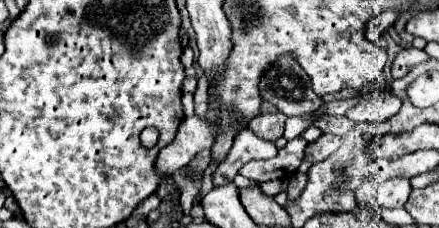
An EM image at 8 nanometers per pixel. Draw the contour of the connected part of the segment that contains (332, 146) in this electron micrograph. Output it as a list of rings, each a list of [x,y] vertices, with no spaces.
[[[322,134],[316,142],[308,144],[306,150],[304,150],[304,160],[316,164],[316,162],[322,162],[326,160],[332,152],[336,152],[340,148],[340,136],[334,136],[334,134]]]

